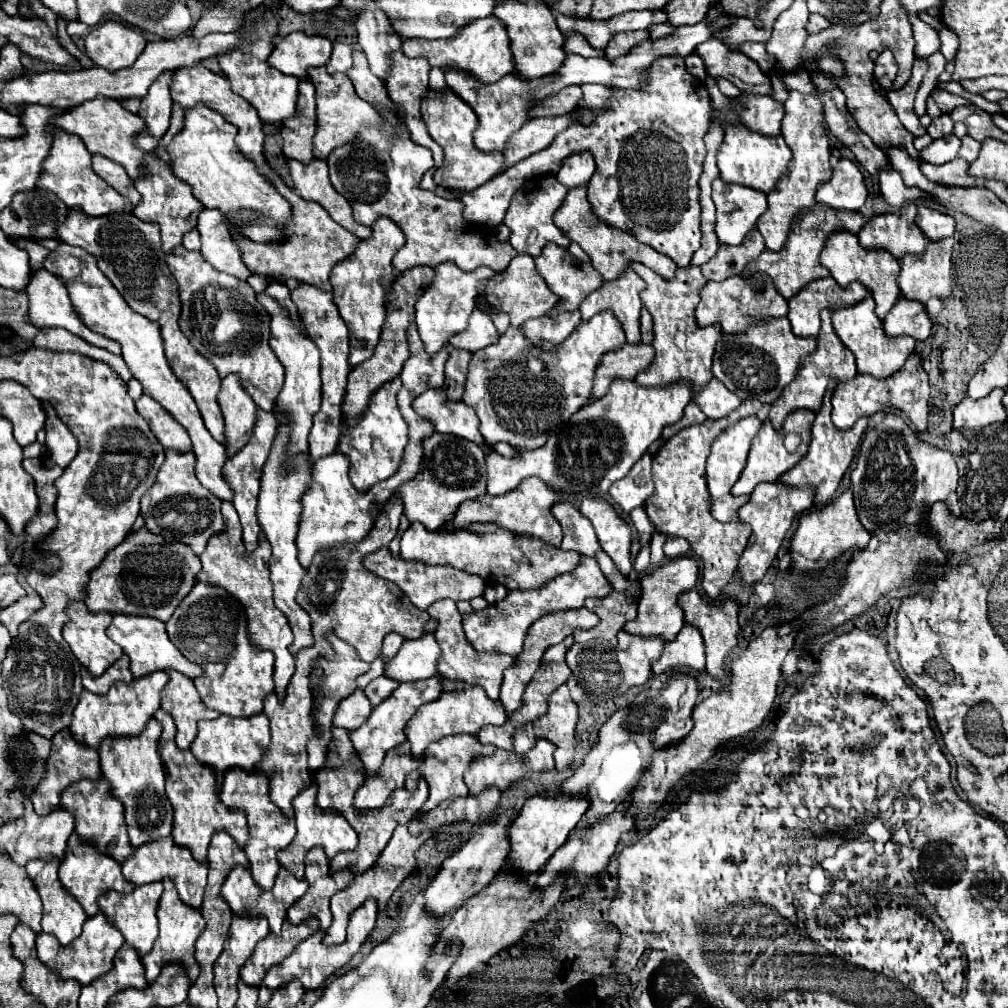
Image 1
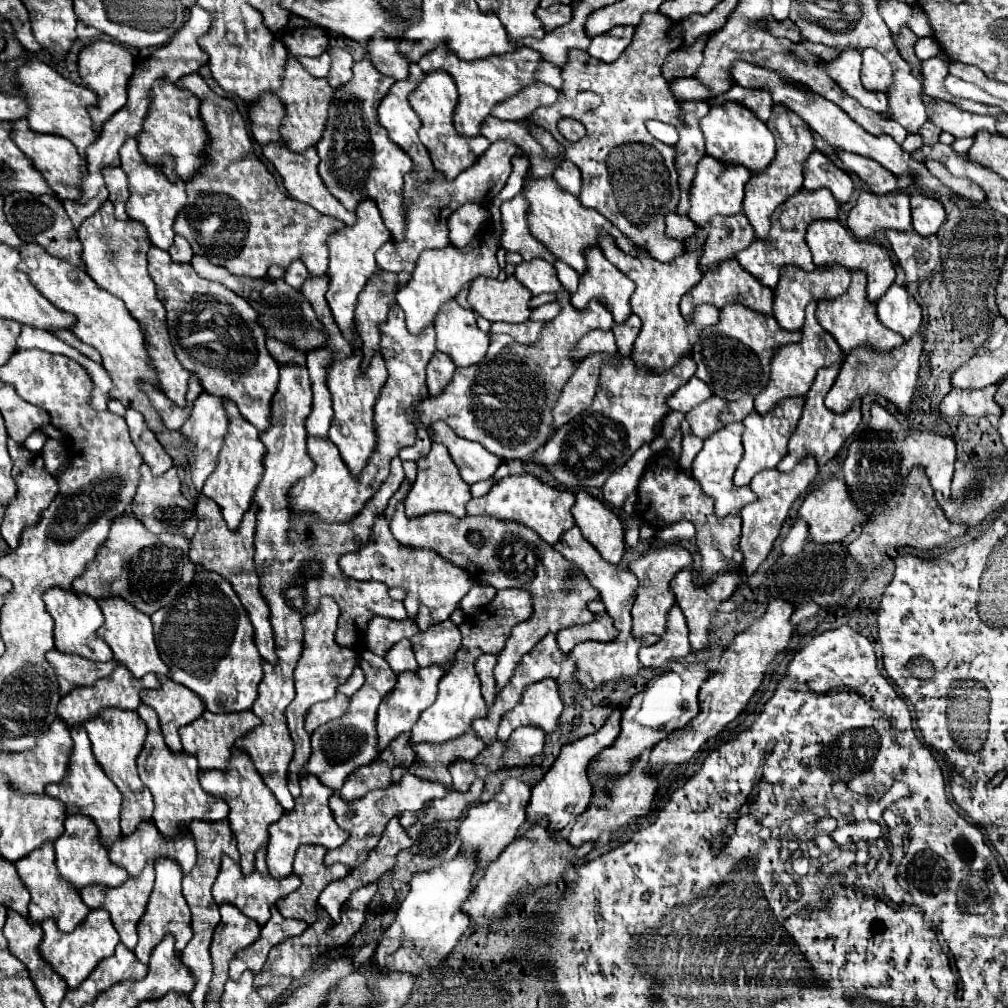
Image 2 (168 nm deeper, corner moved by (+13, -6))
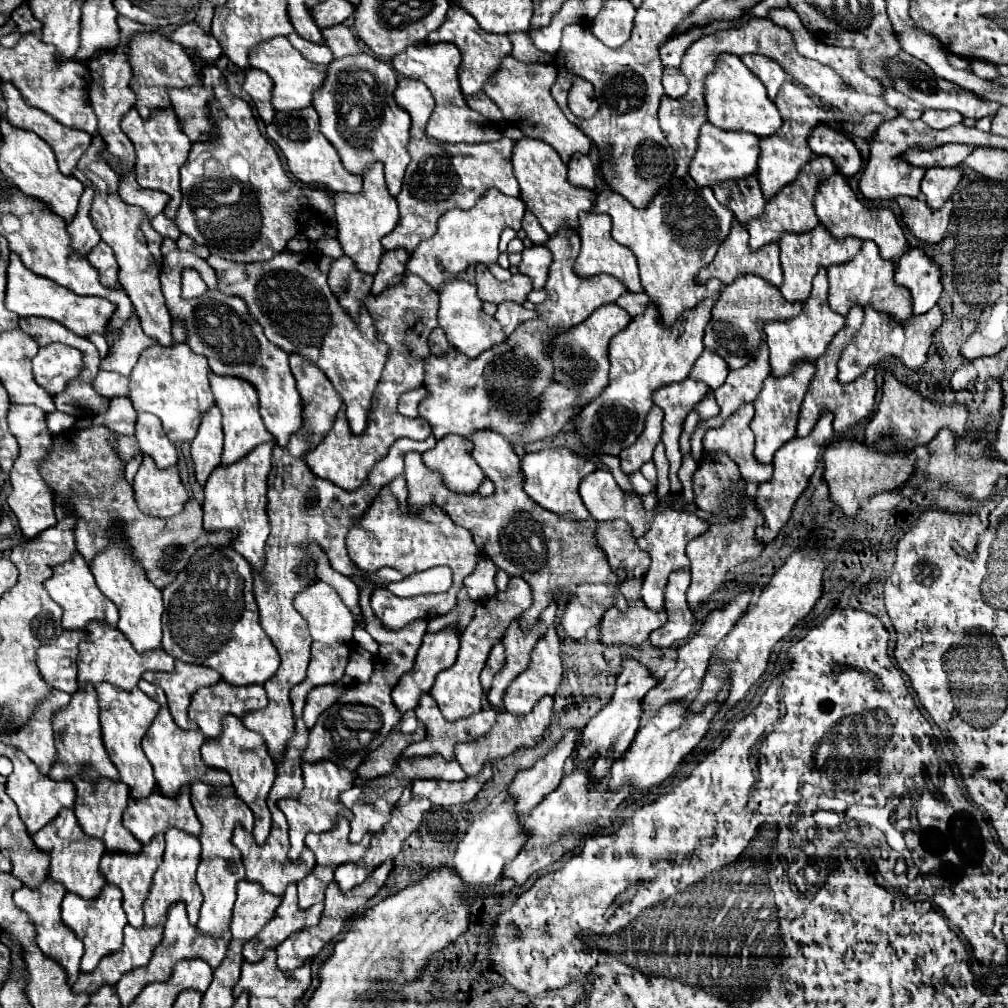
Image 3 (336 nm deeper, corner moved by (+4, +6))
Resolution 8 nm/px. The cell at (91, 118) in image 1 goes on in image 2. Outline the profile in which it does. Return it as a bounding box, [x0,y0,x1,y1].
[16,58,96,156]

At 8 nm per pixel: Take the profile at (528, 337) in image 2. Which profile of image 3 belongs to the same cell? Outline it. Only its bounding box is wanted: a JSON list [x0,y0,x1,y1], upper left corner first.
[495,302,537,336]

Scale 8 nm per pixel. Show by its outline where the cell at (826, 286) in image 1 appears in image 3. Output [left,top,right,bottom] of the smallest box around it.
[779,224,861,304]

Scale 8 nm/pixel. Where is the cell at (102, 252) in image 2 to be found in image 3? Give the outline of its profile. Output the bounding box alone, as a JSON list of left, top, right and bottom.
[77,134,173,348]

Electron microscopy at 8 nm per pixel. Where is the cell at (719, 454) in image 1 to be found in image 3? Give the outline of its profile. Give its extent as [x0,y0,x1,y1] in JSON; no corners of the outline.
[703,404,773,484]

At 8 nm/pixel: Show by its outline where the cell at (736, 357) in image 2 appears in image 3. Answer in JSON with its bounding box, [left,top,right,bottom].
[705,276,803,370]

